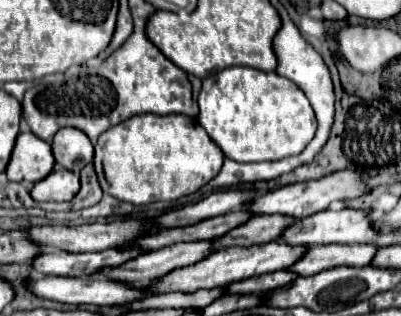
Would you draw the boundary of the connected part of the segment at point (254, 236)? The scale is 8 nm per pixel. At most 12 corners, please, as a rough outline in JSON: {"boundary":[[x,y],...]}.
{"boundary":[[253,216],[217,238],[215,250],[279,240],[297,218]]}

